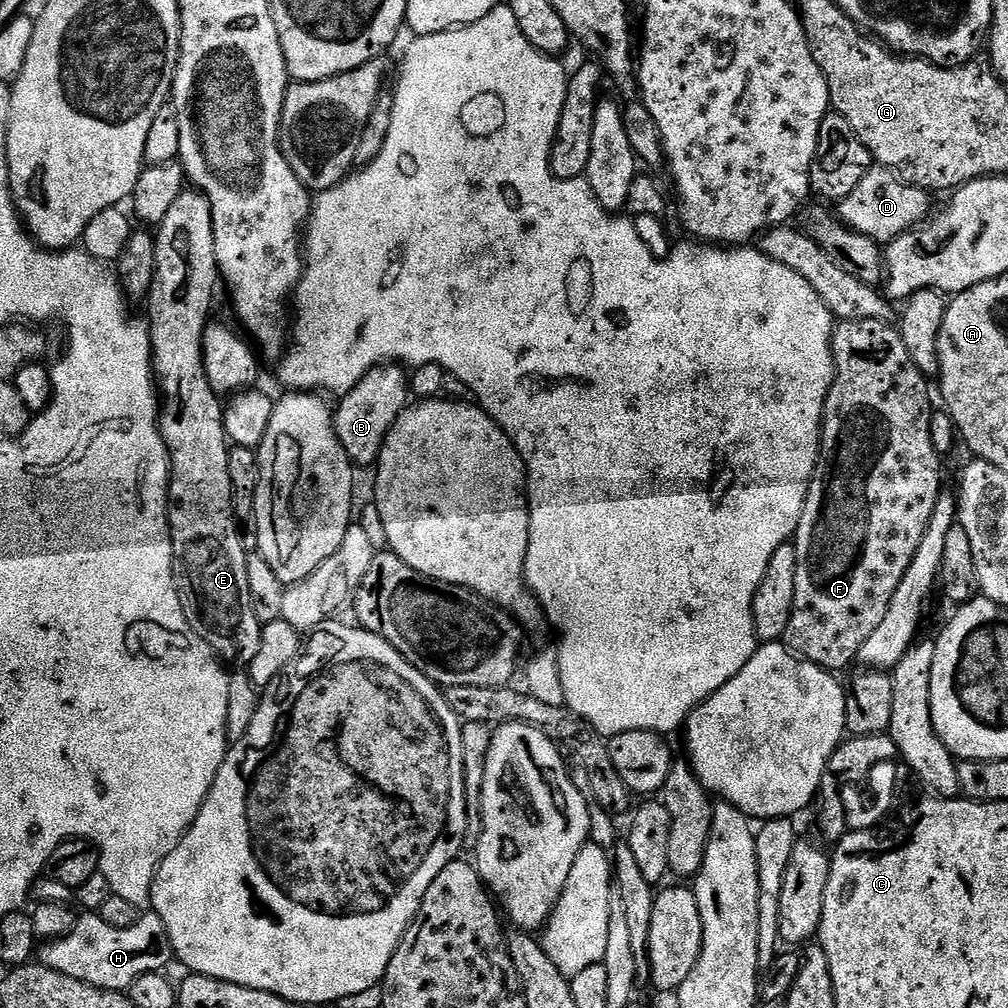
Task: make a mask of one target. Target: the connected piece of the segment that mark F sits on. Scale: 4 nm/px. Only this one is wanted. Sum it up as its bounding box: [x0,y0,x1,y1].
[783,320,942,674]

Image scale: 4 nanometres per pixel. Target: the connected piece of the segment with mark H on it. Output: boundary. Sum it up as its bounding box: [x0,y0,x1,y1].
[39,911,173,992]

